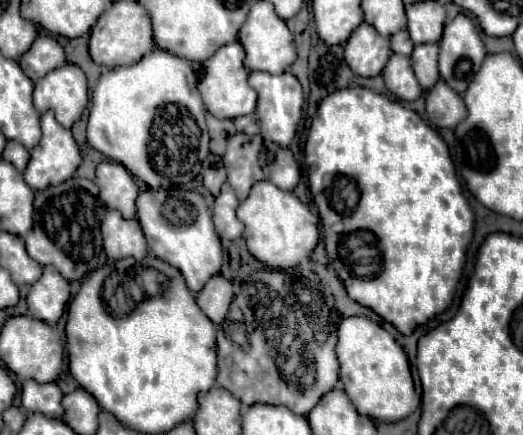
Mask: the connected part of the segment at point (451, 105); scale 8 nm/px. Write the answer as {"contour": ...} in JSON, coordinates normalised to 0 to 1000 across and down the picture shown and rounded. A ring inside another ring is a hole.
{"contour":[[[849,184],[815,221],[815,276],[834,294],[872,294],[891,271],[891,244],[876,211],[868,211]]]}

